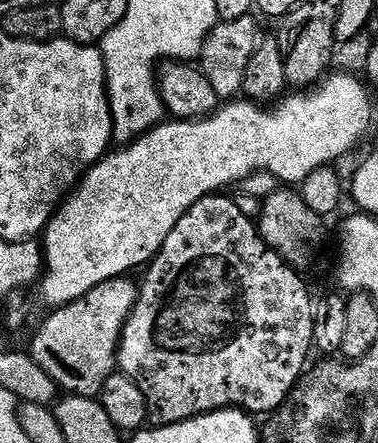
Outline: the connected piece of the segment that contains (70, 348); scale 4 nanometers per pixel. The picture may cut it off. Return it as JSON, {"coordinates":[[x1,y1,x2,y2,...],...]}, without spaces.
{"coordinates":[[129,275,117,276,108,282,100,282,100,286,92,286,92,290,76,298,76,302,53,309,49,313,50,317,39,326,34,341,28,345,30,357,36,362,36,366,48,370,48,374,63,393,71,396,101,397,108,378,118,368,118,344,122,341,122,331,130,312,138,301,139,285,135,281,133,284,130,279]]}

